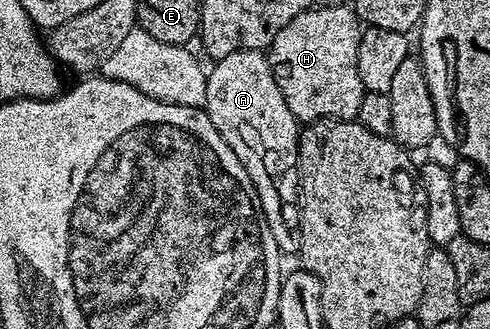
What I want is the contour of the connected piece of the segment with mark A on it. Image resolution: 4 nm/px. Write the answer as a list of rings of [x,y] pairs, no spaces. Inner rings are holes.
[[[262,51],[234,52],[214,61],[207,72],[207,117],[237,154],[257,190],[265,222],[280,253],[298,253],[301,246],[297,169],[299,167],[300,121],[285,106],[285,98],[271,73],[271,64]]]

